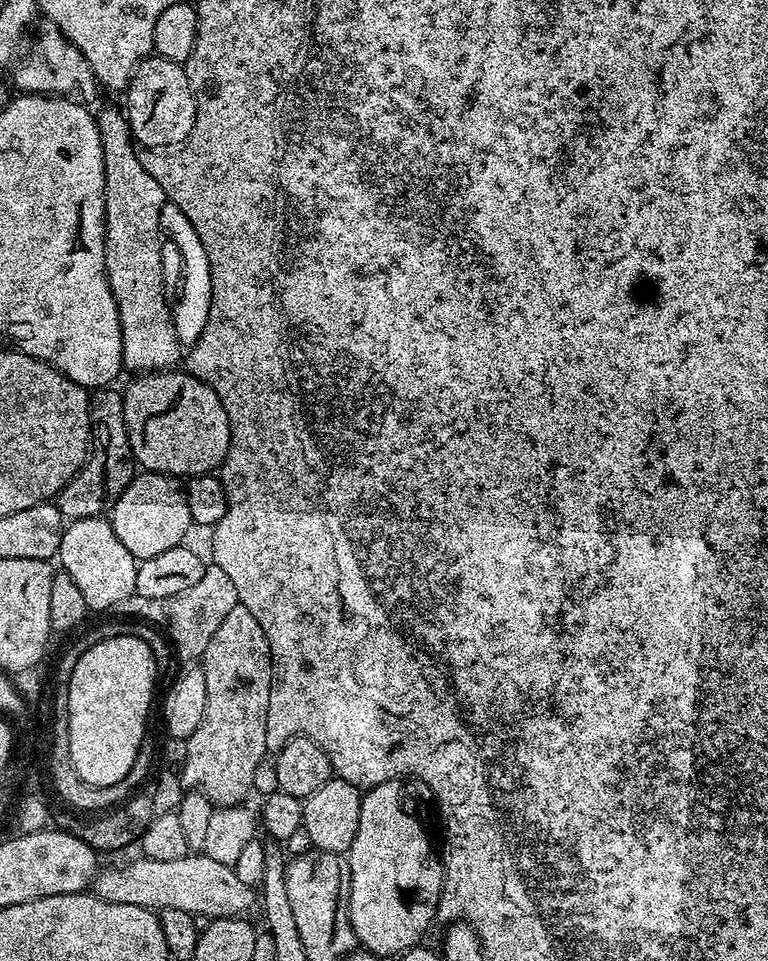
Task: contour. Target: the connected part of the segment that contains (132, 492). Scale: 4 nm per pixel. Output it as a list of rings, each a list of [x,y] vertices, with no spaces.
[[[141,471],[136,475],[130,486],[122,490],[116,503],[112,505],[110,519],[114,526],[114,534],[118,534],[122,546],[126,546],[126,550],[130,550],[130,554],[134,554],[137,561],[154,558],[154,554],[162,554],[162,550],[181,547],[187,541],[184,539],[187,538],[188,531],[193,531],[194,528],[190,518],[190,506],[186,506],[184,484],[177,477],[167,476],[161,472]]]

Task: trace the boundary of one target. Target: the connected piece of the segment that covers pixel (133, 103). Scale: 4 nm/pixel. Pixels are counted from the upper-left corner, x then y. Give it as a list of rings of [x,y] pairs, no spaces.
[[[155,54],[147,56],[132,71],[127,96],[128,125],[132,127],[133,140],[141,149],[174,148],[188,139],[196,121],[196,95],[186,78],[184,65]]]

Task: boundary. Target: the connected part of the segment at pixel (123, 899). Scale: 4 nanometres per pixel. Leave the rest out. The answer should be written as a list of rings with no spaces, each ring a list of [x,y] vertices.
[[[189,854],[174,858],[170,862],[139,858],[133,864],[121,868],[108,868],[97,871],[94,881],[95,895],[102,900],[133,904],[159,910],[173,908],[186,910],[197,918],[247,917],[252,907],[257,907],[257,893],[238,879],[235,867],[231,864],[214,862],[214,858],[203,854]]]

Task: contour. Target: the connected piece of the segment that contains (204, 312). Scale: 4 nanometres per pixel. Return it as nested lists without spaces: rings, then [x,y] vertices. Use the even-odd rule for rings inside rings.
[[[166,200],[159,215],[161,235],[176,243],[183,258],[180,285],[172,307],[172,321],[175,326],[176,340],[182,346],[191,346],[205,329],[206,319],[209,318],[210,302],[212,301],[212,267],[206,255],[206,248],[194,230],[190,220],[172,201]]]

